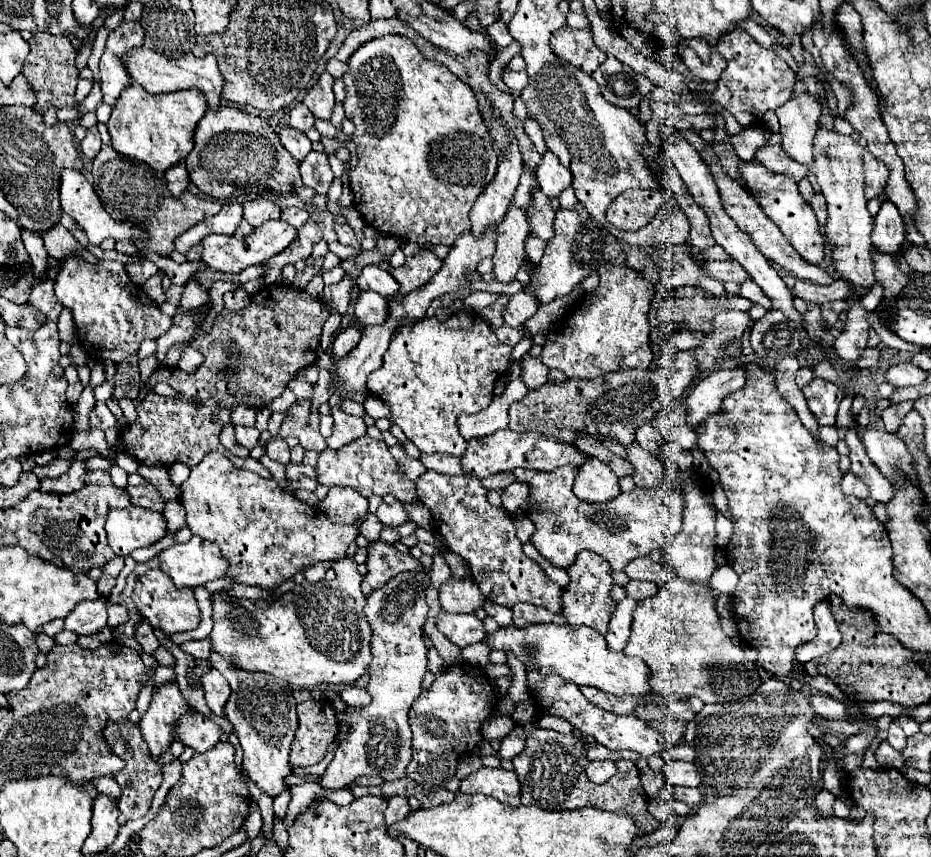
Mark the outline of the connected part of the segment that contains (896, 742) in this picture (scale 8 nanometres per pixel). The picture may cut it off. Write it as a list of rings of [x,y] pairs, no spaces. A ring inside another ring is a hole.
[[[891,722],[891,726],[889,726],[889,730],[887,730],[887,742],[895,748],[895,750],[899,750],[901,752],[901,748],[905,748],[905,734],[903,734],[903,730],[901,730],[901,726],[897,724],[897,722]]]

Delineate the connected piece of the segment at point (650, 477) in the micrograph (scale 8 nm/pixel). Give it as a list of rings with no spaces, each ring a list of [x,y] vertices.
[[[637,442],[625,446],[625,450],[629,454],[629,464],[635,470],[635,474],[633,474],[635,486],[641,486],[641,488],[657,488],[657,486],[661,486],[663,464],[653,454],[649,454],[641,446],[637,446]]]

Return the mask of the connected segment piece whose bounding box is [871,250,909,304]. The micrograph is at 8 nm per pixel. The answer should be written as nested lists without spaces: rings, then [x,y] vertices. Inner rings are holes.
[[[873,250],[873,252],[871,252],[871,258],[873,258],[873,262],[875,262],[877,282],[881,282],[881,284],[885,286],[883,302],[885,302],[885,304],[893,304],[895,298],[897,298],[897,294],[901,292],[901,288],[909,282],[909,278],[899,272],[893,254],[879,254],[877,250]]]

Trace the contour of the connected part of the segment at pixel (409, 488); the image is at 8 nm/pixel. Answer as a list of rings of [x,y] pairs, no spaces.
[[[363,436],[357,438],[353,442],[349,442],[347,446],[339,448],[339,450],[331,450],[325,448],[319,454],[319,462],[317,462],[317,482],[325,484],[325,486],[341,486],[341,488],[353,488],[357,490],[361,496],[369,498],[371,494],[377,496],[385,496],[385,494],[393,494],[399,502],[411,504],[417,502],[417,494],[415,494],[415,482],[411,482],[397,466],[397,462],[393,460],[393,456],[389,454],[389,448],[383,440],[373,440],[371,436]]]

